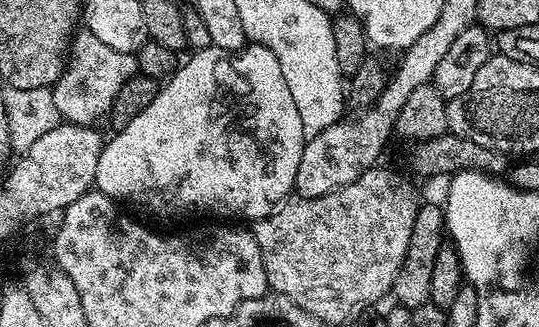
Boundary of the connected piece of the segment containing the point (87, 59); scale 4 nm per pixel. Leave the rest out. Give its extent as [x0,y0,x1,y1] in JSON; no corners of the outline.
[50,29,138,125]

